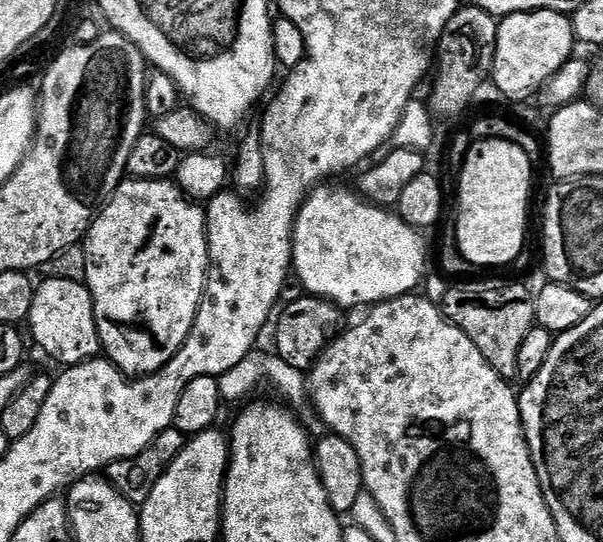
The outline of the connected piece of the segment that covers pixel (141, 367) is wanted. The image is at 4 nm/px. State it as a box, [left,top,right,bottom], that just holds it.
[84,178,210,377]

